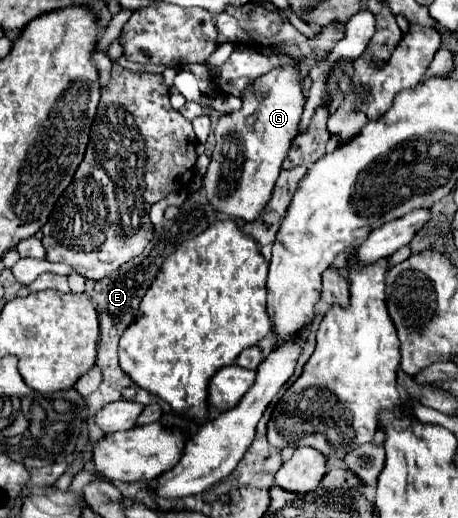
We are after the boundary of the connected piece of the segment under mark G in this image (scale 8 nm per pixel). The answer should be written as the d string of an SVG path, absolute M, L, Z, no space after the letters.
M331 22L323 26L315 38L309 38L309 54L295 58L287 66L273 68L271 72L259 76L255 84L249 84L241 96L241 110L233 110L219 118L215 126L215 150L203 184L207 188L207 200L217 212L231 218L243 218L247 222L255 220L271 198L275 180L281 172L281 162L285 160L293 138L299 134L299 122L307 94L303 90L303 80L309 78L309 70L323 62L333 46L345 36L343 22Z

